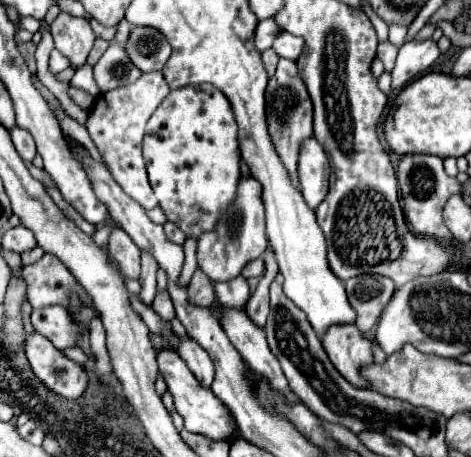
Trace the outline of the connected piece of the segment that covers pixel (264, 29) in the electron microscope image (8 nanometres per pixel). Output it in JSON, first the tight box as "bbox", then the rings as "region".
{"bbox":[256,18,282,52],"region":[[[268,18],[268,20],[260,20],[258,28],[256,28],[256,48],[260,52],[268,50],[272,46],[272,42],[276,40],[276,36],[282,34],[280,26],[276,24],[274,18]]]}

